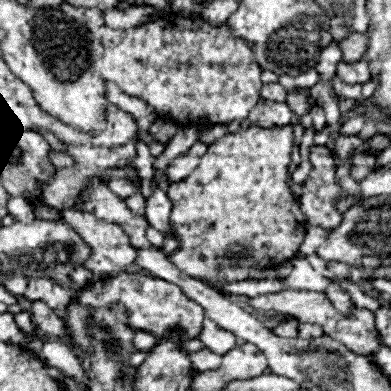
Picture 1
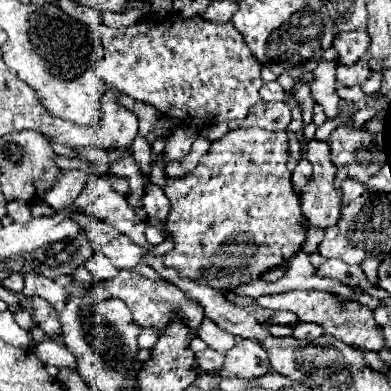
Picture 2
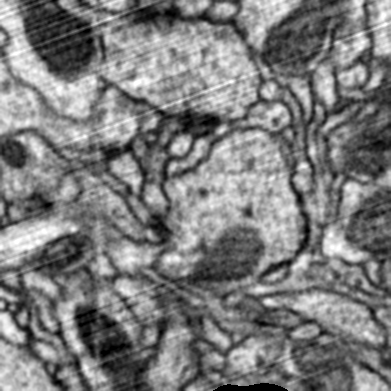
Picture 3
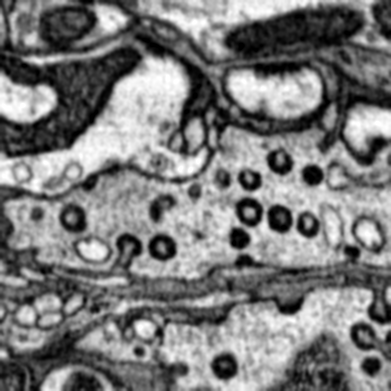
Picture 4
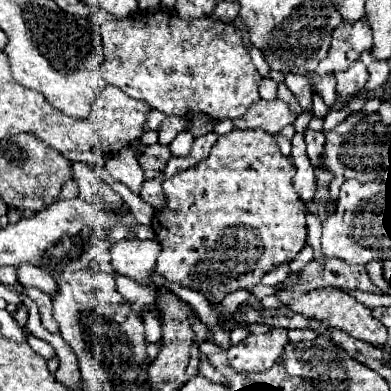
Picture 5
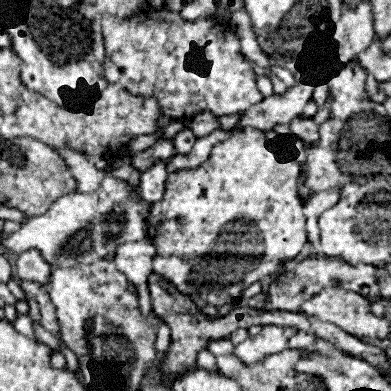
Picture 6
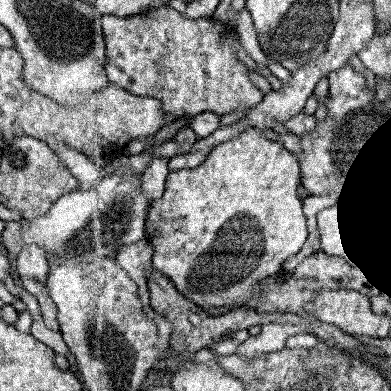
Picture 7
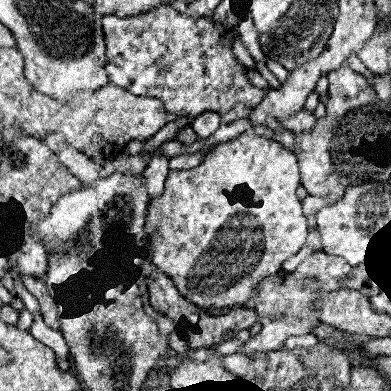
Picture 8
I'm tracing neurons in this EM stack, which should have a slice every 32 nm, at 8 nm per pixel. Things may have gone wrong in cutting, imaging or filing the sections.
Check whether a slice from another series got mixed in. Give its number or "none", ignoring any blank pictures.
4

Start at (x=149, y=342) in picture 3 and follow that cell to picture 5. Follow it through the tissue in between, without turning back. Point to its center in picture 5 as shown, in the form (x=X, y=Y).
(x=154, y=330)

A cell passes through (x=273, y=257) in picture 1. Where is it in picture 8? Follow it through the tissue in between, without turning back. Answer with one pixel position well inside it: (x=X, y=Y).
(x=217, y=230)

